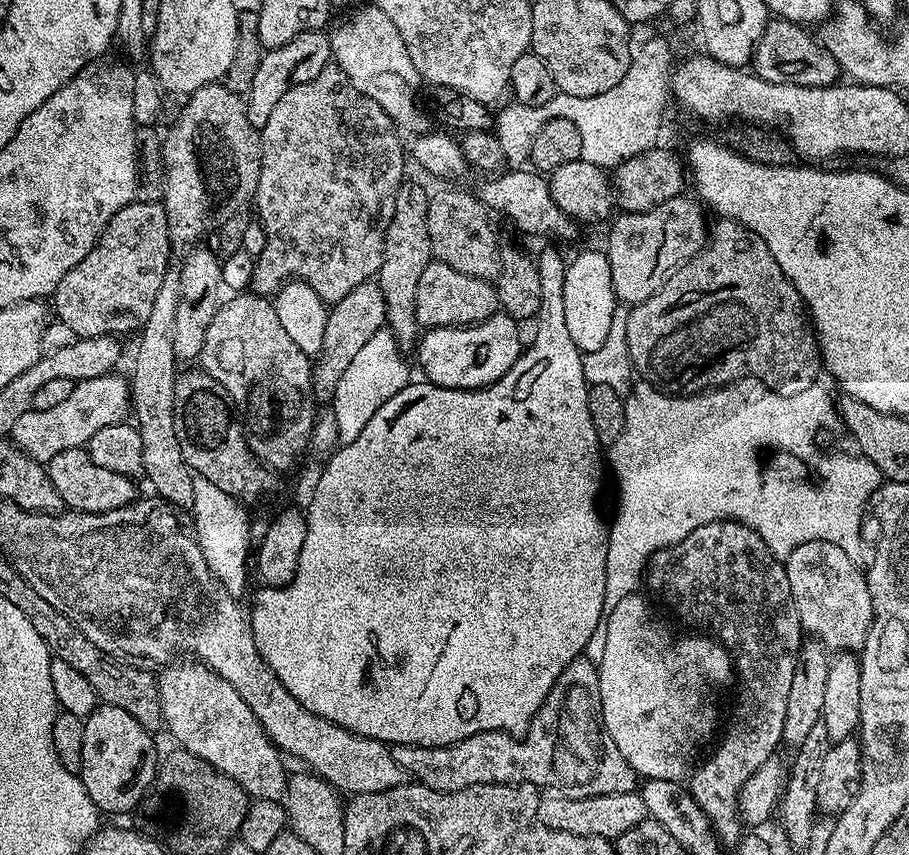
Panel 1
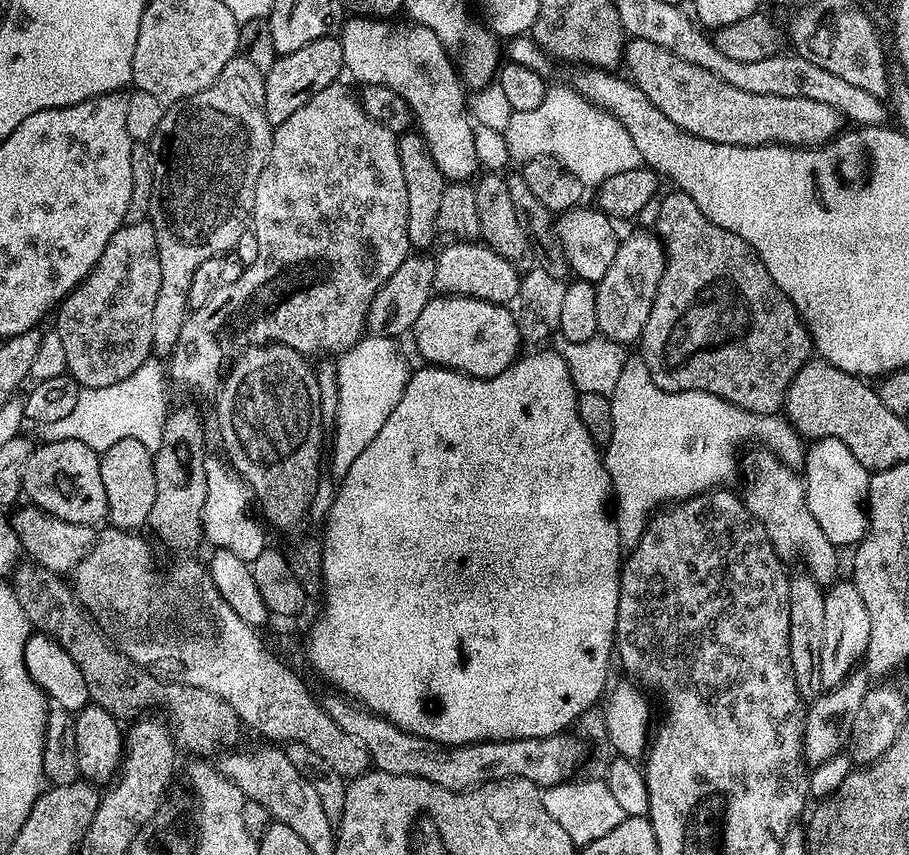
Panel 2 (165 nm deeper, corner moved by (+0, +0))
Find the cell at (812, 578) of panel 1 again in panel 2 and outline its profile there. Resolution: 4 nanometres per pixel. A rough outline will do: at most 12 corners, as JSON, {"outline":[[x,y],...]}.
{"outline":[[768,448],[742,456],[744,505],[781,561],[819,584],[841,575],[801,473]]}

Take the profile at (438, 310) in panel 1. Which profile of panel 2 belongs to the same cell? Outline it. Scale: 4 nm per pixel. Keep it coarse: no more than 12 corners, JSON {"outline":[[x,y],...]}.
{"outline":[[483,242],[435,253],[435,291],[511,305],[517,265]]}

